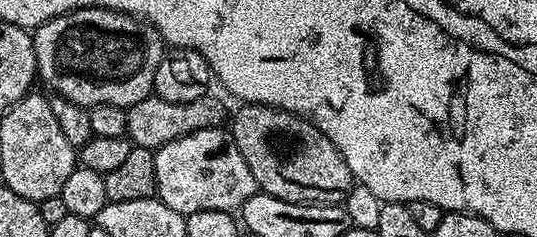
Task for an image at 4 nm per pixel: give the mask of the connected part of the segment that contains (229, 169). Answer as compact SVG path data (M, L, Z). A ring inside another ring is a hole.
M220 126L190 132L161 146L154 153L154 176L155 197L166 208L185 216L203 210L230 214L243 208L246 200L258 192L254 172L246 168L246 160L242 160L231 133Z

